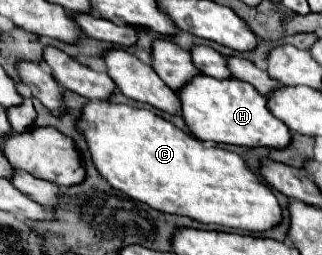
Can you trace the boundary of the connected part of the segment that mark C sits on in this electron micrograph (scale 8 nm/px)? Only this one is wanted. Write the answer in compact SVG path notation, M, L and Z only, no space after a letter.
M89 101L83 109L79 129L87 139L93 163L99 173L121 193L133 197L135 201L147 203L157 211L249 233L265 233L283 221L281 205L271 187L265 185L265 181L253 173L237 153L221 147L207 147L201 139L177 129L173 123L155 115L151 109L137 109L111 101Z

